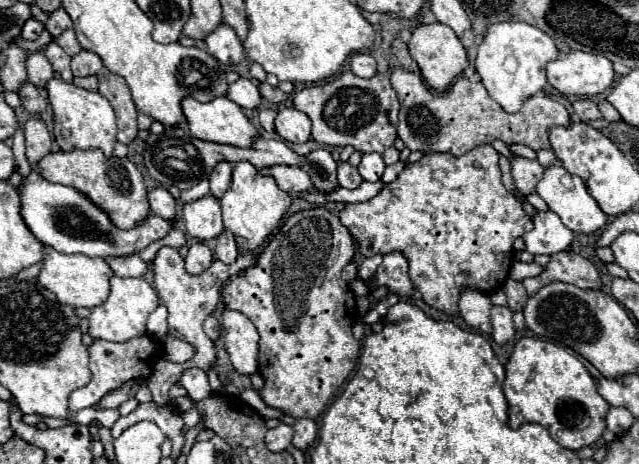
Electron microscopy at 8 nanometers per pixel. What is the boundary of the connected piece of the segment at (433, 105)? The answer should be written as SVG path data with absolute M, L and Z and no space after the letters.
M394 70L390 74L392 88L398 92L400 100L400 122L398 122L398 138L406 144L408 150L418 150L422 154L448 152L450 156L462 156L480 144L492 144L494 140L502 140L506 146L524 144L532 150L550 150L548 132L552 126L570 124L568 110L548 98L546 94L536 94L528 98L520 112L508 114L502 106L490 98L482 82L472 82L466 78L458 78L446 92L432 92L426 88L422 78L408 70Z

